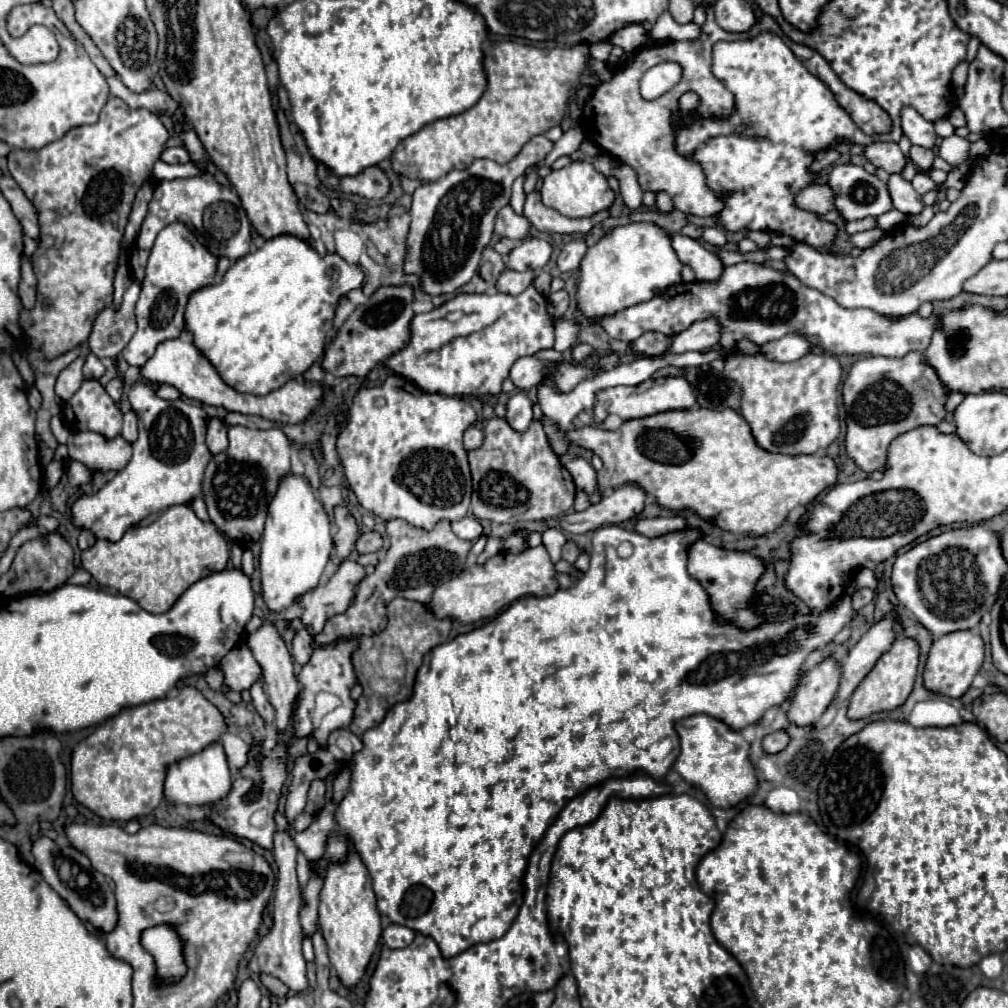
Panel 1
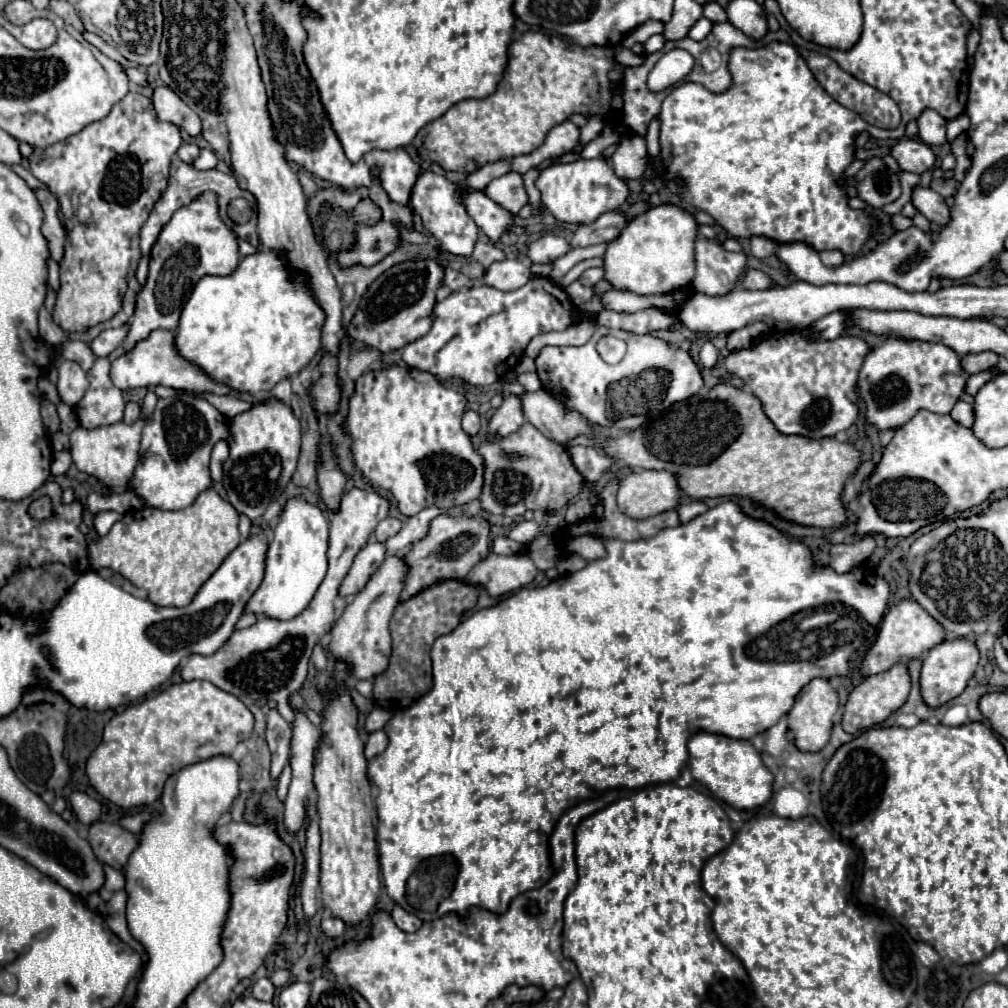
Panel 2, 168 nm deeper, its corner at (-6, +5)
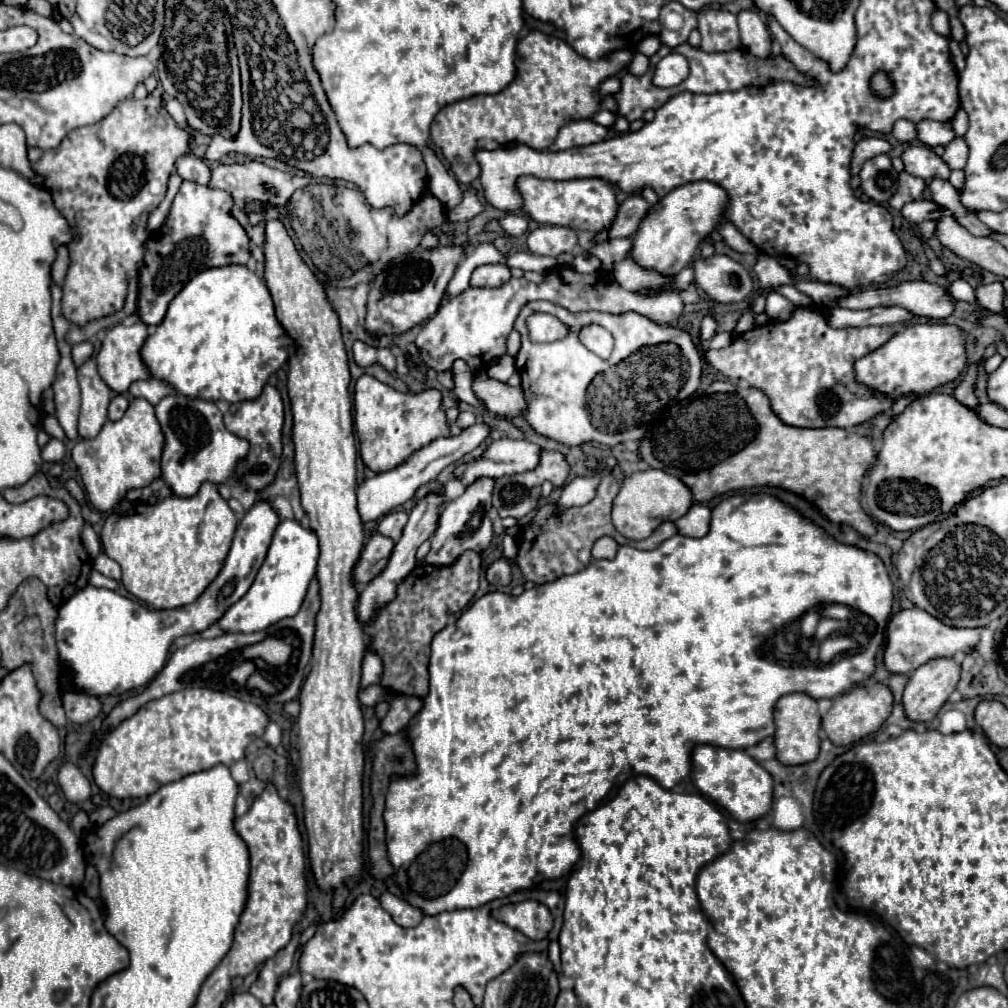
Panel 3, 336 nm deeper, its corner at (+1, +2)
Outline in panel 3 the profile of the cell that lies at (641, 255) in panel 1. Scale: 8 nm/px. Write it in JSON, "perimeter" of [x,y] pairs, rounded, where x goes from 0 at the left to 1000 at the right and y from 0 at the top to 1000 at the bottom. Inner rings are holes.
{"perimeter":[[[689,180],[668,188],[666,191],[656,195],[654,201],[650,201],[634,219],[630,233],[626,233],[626,257],[638,267],[652,269],[658,275],[670,275],[688,259],[693,239],[711,225],[717,215],[719,203],[719,189],[703,180]]]}

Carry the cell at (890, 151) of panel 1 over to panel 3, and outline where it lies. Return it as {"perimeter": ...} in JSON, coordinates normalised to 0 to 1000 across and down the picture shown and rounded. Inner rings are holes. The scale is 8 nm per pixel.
{"perimeter":[[[904,144],[896,150],[894,158],[898,162],[898,170],[908,174],[908,176],[914,176],[914,178],[926,178],[926,176],[941,178],[941,172],[943,172],[941,166],[936,162],[936,158],[924,146]]]}

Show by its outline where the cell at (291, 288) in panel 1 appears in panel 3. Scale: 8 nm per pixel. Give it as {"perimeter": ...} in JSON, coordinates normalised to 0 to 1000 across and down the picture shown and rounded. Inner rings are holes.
{"perimeter":[[[227,263],[193,273],[178,289],[160,322],[146,334],[140,354],[154,376],[166,378],[186,394],[235,400],[255,396],[265,376],[293,348],[295,340],[273,314],[263,279],[245,263]]]}

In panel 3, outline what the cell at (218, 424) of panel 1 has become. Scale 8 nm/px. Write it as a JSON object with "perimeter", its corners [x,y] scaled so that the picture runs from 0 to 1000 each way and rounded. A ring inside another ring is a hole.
{"perimeter":[[[203,477],[195,491],[188,495],[180,495],[168,491],[166,495],[144,501],[144,499],[122,499],[118,501],[104,517],[100,525],[100,539],[112,557],[116,557],[122,564],[122,580],[128,588],[132,588],[138,596],[148,598],[152,604],[176,604],[191,598],[203,582],[215,572],[221,563],[221,557],[227,549],[229,535],[235,525],[235,515],[225,497],[217,491],[215,481]]]}

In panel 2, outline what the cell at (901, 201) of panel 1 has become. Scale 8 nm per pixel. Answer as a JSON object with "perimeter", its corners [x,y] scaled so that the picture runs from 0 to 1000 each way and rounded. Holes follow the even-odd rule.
{"perimeter":[[[909,187],[905,192],[905,202],[911,206],[911,210],[915,210],[923,220],[937,224],[940,222],[940,214],[942,214],[942,206],[937,200],[937,196],[923,188],[923,187]]]}

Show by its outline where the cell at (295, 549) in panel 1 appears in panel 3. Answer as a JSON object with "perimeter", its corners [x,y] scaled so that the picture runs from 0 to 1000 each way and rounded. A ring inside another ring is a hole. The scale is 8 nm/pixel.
{"perimeter":[[[295,515],[279,517],[271,529],[269,543],[249,584],[231,602],[227,602],[227,606],[217,614],[217,622],[221,626],[251,628],[261,626],[279,614],[295,610],[301,592],[305,588],[307,576],[313,572],[314,553],[316,553],[316,541],[313,527],[299,523]]]}

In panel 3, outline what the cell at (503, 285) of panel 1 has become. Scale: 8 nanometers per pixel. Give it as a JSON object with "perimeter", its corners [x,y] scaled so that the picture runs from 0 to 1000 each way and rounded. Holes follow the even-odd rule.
{"perimeter":[[[501,261],[477,263],[467,273],[467,285],[497,285],[507,277],[507,267]]]}

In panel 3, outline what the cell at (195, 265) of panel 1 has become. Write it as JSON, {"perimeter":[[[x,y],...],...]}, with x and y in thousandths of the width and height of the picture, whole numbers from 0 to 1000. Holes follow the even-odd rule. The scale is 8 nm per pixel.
{"perimeter":[[[182,180],[164,221],[148,233],[142,261],[138,265],[136,313],[142,320],[156,324],[172,295],[191,277],[193,271],[209,265],[243,263],[247,257],[247,235],[243,227],[227,213],[231,197],[219,188]]]}

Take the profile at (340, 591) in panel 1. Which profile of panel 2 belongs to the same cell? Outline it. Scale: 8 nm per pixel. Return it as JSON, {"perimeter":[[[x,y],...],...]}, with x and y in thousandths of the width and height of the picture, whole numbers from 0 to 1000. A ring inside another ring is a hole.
{"perimeter":[[[367,538],[363,540],[351,554],[347,567],[343,569],[339,581],[337,581],[337,591],[347,591],[347,589],[355,589],[365,573],[375,565],[375,562],[381,558],[383,554],[383,542],[377,538]]]}

